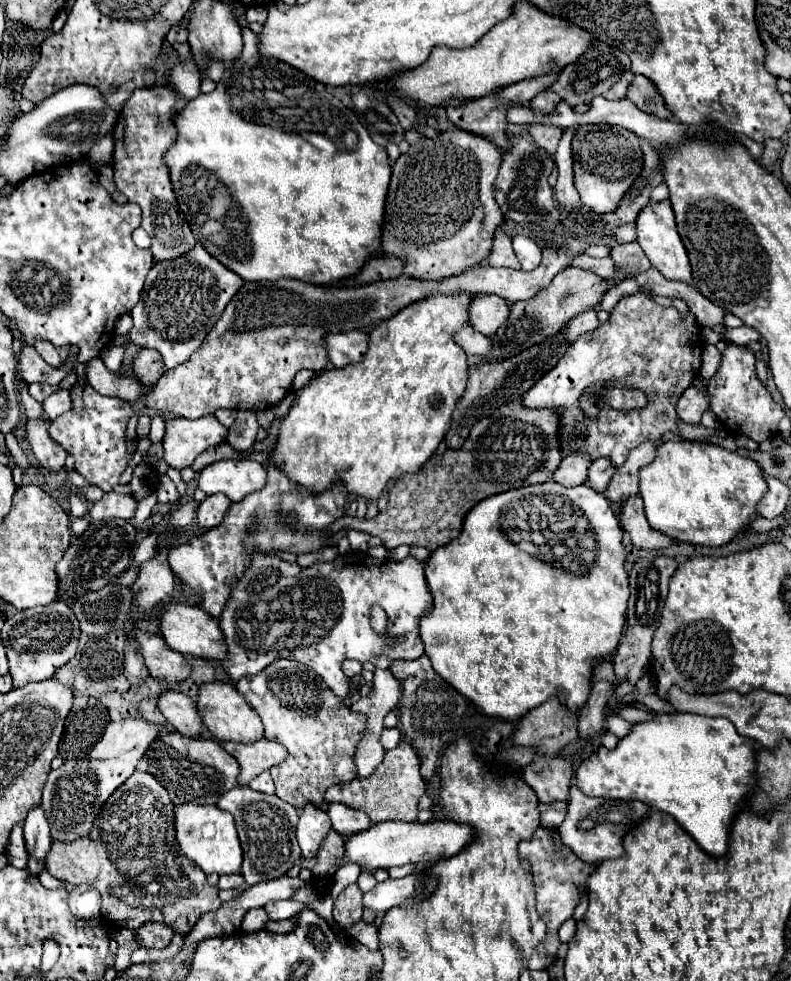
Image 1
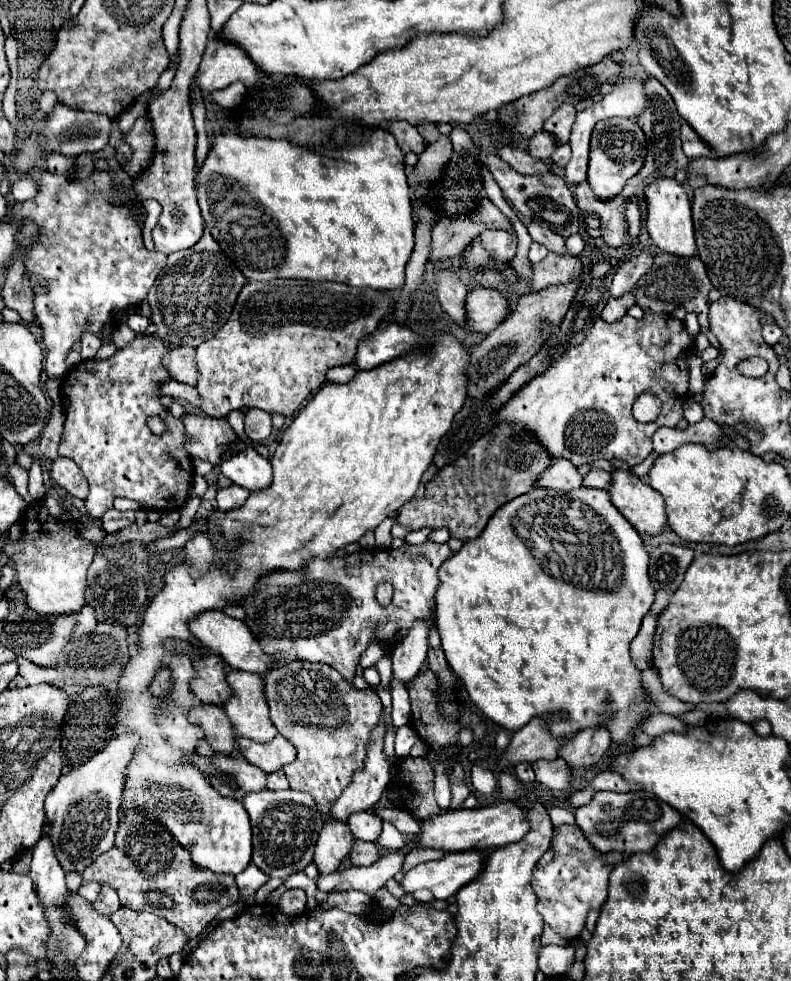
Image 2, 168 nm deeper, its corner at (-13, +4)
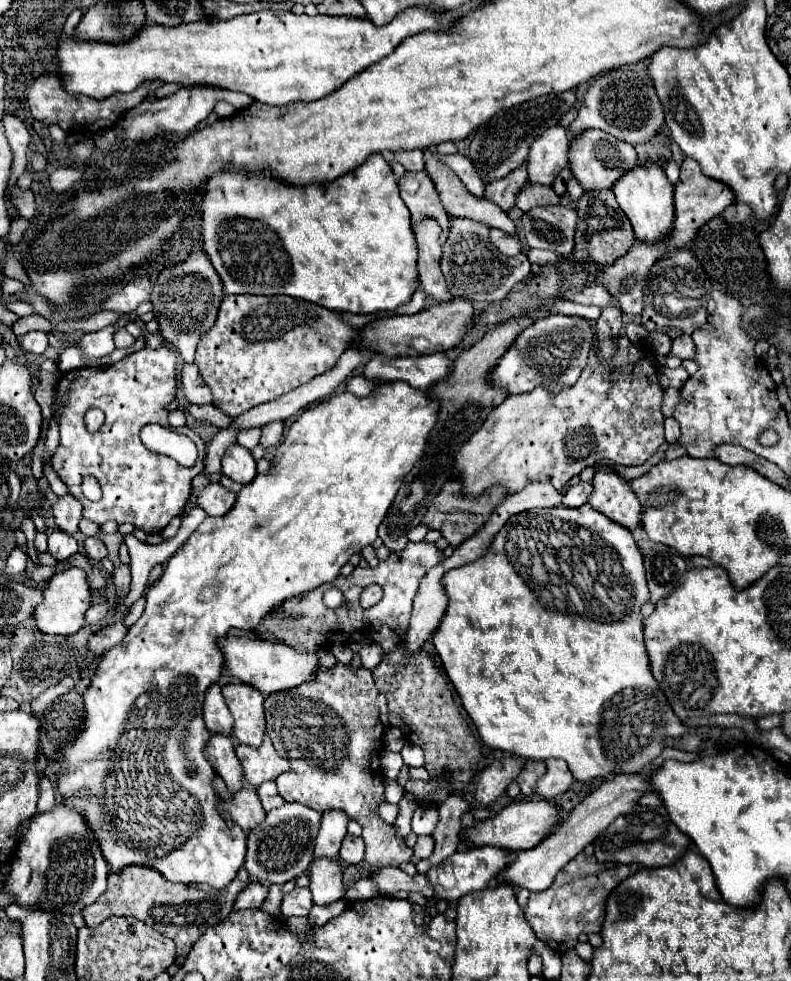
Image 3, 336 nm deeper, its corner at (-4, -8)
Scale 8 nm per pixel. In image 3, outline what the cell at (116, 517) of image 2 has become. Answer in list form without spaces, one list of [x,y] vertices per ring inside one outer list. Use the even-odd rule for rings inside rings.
[[[85,538],[83,548],[85,548],[87,558],[91,558],[95,562],[101,562],[101,560],[107,558],[107,548],[105,548],[105,544],[99,538]]]

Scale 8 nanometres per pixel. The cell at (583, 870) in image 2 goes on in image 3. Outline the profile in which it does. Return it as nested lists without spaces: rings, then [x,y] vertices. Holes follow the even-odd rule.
[[[577,854],[553,880],[551,888],[529,896],[527,922],[531,924],[537,940],[545,942],[553,952],[565,954],[573,950],[581,934],[600,933],[605,918],[605,904],[611,890],[635,872],[635,866],[597,864],[587,854]]]

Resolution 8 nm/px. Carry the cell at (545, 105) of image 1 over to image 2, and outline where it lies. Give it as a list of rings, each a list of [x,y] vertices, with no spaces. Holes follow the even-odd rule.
[[[562,104],[554,110],[554,114],[546,120],[544,124],[544,130],[554,134],[556,140],[560,140],[562,144],[568,142],[570,138],[570,128],[574,124],[574,118],[576,118],[576,108],[574,104]]]

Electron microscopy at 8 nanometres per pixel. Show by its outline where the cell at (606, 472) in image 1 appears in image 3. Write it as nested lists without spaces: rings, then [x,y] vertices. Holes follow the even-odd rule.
[[[577,482],[575,486],[571,486],[567,492],[565,492],[565,500],[563,500],[563,506],[567,508],[579,508],[587,502],[589,494],[591,494],[591,484],[589,482]]]

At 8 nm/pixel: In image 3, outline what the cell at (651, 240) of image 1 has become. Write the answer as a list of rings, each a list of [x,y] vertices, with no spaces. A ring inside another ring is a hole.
[[[639,162],[637,168],[631,168],[629,172],[625,172],[625,176],[621,176],[621,180],[617,180],[611,190],[615,194],[619,208],[629,218],[635,238],[657,242],[657,240],[663,240],[671,232],[673,218],[675,218],[675,214],[673,214],[673,184],[667,180],[661,166]]]

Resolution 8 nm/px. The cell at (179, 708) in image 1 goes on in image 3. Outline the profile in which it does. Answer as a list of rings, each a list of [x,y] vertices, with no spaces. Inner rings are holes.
[[[211,734],[209,744],[205,748],[205,758],[211,762],[211,766],[223,778],[223,782],[227,784],[227,788],[231,792],[241,790],[243,772],[241,772],[241,762],[235,756],[231,738],[225,738],[225,736],[219,736],[219,734]]]

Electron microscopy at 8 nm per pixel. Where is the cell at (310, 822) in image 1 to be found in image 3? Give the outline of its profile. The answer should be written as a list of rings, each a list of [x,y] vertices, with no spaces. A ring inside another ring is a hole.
[[[315,860],[309,868],[311,872],[311,892],[313,892],[313,902],[319,906],[327,906],[331,902],[337,902],[345,894],[343,886],[343,868],[339,860]]]

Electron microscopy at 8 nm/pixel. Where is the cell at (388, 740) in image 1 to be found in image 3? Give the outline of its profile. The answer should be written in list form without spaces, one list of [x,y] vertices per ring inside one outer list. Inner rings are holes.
[[[383,750],[383,754],[381,754],[381,770],[383,770],[385,778],[389,778],[389,780],[397,780],[397,774],[399,774],[401,766],[403,766],[403,758],[401,758],[401,754]]]

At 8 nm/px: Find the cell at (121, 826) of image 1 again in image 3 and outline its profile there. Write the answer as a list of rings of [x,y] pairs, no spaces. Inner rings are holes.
[[[129,866],[119,874],[109,874],[109,888],[107,892],[91,906],[85,908],[83,920],[85,926],[99,926],[109,916],[135,916],[137,920],[149,924],[153,930],[161,932],[165,938],[171,938],[177,944],[177,954],[187,956],[191,946],[203,936],[203,932],[219,924],[227,918],[227,912],[233,910],[237,894],[247,888],[249,874],[244,868],[238,871],[239,876],[229,884],[229,910],[225,890],[215,890],[209,886],[193,886],[193,884],[173,884],[165,880],[157,870],[145,866]]]

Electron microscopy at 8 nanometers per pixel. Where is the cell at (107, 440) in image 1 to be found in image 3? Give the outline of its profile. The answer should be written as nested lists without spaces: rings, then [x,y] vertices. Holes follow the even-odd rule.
[[[163,346],[159,350],[133,352],[109,368],[77,368],[59,378],[57,392],[65,392],[69,402],[67,406],[55,406],[61,444],[51,458],[51,466],[69,486],[71,494],[83,504],[83,518],[97,524],[105,524],[107,520],[115,520],[117,524],[129,522],[147,534],[159,534],[171,518],[181,514],[191,492],[191,480],[203,470],[203,440],[187,426],[177,430],[189,436],[199,450],[197,464],[185,468],[169,456],[147,450],[139,438],[141,428],[151,422],[171,428],[167,422],[167,406],[177,394],[177,362],[177,352]],[[89,408],[99,408],[105,414],[105,424],[95,434],[89,434],[83,422]],[[85,476],[95,476],[101,484],[103,498],[99,502],[89,502],[83,496],[81,480]]]

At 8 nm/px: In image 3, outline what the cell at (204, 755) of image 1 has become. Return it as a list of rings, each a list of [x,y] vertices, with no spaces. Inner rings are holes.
[[[241,788],[237,794],[233,794],[231,802],[221,802],[221,814],[225,820],[237,824],[245,834],[257,828],[257,824],[261,824],[265,818],[257,792],[249,788]]]

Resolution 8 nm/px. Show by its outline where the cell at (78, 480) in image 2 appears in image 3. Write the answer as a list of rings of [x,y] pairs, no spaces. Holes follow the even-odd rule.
[[[63,496],[57,500],[53,506],[53,516],[55,516],[55,526],[61,532],[73,534],[79,530],[79,520],[81,520],[81,504],[77,502],[75,496]]]

